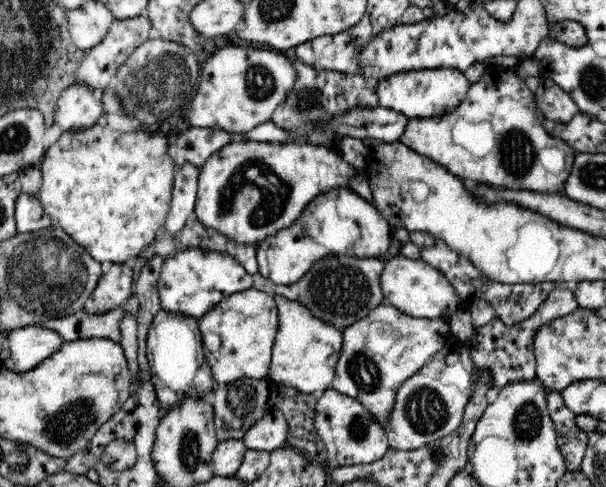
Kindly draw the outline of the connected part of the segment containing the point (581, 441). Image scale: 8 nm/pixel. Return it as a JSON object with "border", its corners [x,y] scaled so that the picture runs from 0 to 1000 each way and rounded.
{"border":[[[903,801],[901,838],[914,869],[936,967],[955,967],[970,914],[969,887],[954,883],[947,867],[950,852],[931,830],[922,805]]]}

